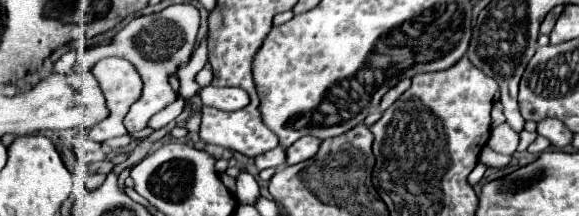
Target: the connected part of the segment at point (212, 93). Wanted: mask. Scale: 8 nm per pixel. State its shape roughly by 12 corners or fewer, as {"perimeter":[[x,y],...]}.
{"perimeter":[[203,87],[201,103],[235,111],[249,103],[243,89]]}

